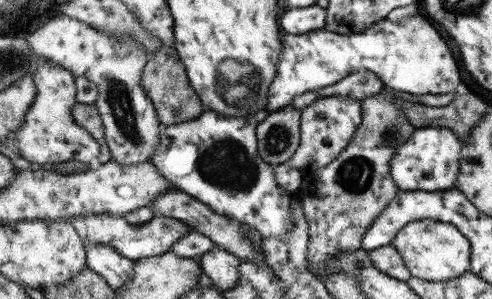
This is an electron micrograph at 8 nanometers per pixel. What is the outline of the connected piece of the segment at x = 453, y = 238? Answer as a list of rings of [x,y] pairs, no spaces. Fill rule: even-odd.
[[[432,219],[410,222],[398,230],[391,245],[401,254],[412,277],[440,282],[470,272],[470,241],[451,224]]]

